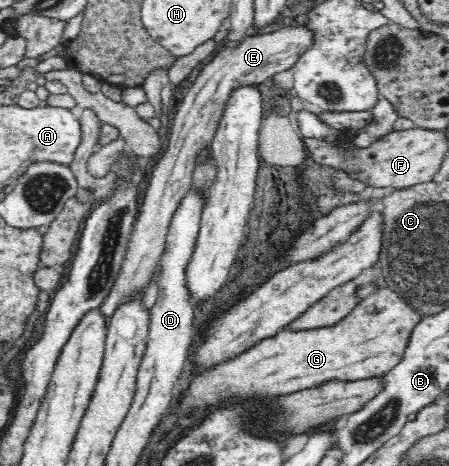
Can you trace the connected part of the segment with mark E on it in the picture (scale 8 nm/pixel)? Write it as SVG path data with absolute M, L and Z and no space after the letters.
M303 23L287 25L271 32L243 37L238 43L229 45L215 54L203 67L189 90L185 92L183 101L177 104L175 118L169 125L167 150L163 152L157 164L152 164L150 167L149 186L131 232L125 260L113 290L101 304L103 313L107 315L107 322L121 303L151 283L164 250L172 214L192 184L198 152L212 143L232 88L243 83L259 85L268 80L272 74L290 69L313 44L315 44L315 31L309 25Z

